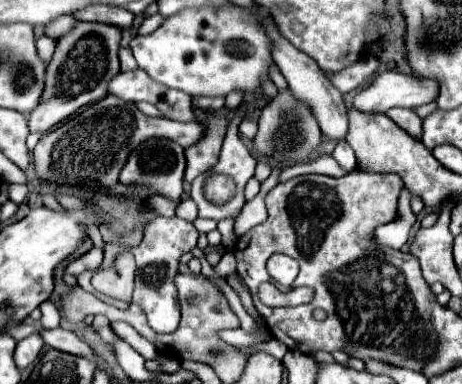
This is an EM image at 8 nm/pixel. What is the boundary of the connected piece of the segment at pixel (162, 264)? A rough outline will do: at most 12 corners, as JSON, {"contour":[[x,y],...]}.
{"contour":[[156,217],[136,257],[132,303],[156,333],[180,321],[178,261],[198,231],[178,217]]}

